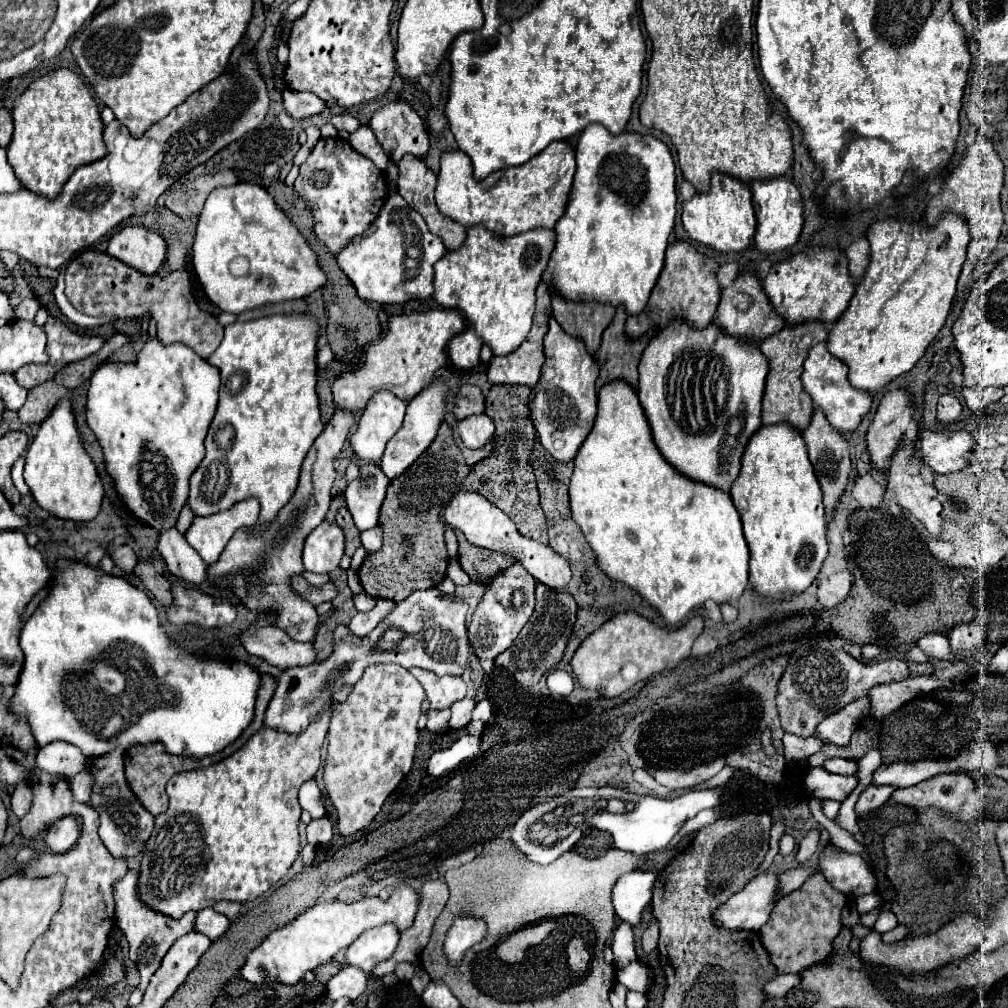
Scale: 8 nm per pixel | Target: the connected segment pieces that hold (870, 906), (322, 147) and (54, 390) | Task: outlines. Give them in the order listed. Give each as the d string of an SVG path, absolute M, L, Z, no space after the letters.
M872 892L872 894L868 894L868 896L860 896L860 898L858 898L858 912L860 912L860 914L866 914L866 912L874 910L878 904L880 904L880 896L878 896L876 892Z
M342 138L318 140L308 160L300 166L294 188L314 214L316 236L334 254L338 254L352 236L362 236L362 232L370 228L388 198L388 182L384 174Z
M54 380L44 382L28 392L28 400L18 416L24 424L42 424L60 400L72 400L72 390L54 384Z

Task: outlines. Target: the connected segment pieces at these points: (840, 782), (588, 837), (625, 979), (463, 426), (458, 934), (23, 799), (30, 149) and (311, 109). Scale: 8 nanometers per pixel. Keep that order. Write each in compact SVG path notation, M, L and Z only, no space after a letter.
M810 768L804 776L804 786L812 796L842 802L856 788L854 776L836 776L824 768Z
M588 828L584 836L578 840L574 850L584 858L598 858L612 846L612 838L608 832L598 832L596 828Z
M632 960L630 964L618 968L616 980L634 992L646 992L650 986L648 968L644 968L644 964L640 960Z
M486 414L482 416L470 416L466 420L458 422L458 434L466 448L482 448L486 446L494 436L494 420Z
M458 916L452 928L448 930L444 942L444 950L450 964L458 964L464 958L464 952L474 946L474 942L480 942L484 936L486 924L482 920L476 920L472 916Z
M28 784L16 786L16 790L12 794L12 812L18 818L24 818L26 812L30 810L30 804L32 804L32 790L30 790L30 786Z
M68 68L54 70L32 82L16 100L12 116L14 134L8 146L8 162L20 184L38 196L56 198L76 168L102 160L108 154L102 140L100 110L84 80Z
M286 88L282 92L282 96L284 96L286 112L296 120L320 114L326 108L326 104L318 96L314 96L312 92L296 92L296 90Z

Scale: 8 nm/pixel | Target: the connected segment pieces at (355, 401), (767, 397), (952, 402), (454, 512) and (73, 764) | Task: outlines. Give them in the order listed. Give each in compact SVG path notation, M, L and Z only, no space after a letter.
M436 308L422 313L411 313L410 316L404 314L390 318L386 336L366 348L362 370L346 372L334 382L334 404L340 410L360 412L378 390L390 390L404 400L412 400L424 386L434 380L434 372L448 362L448 342L456 334L462 334L464 328L464 316L452 308Z
M814 320L810 324L798 324L798 328L782 328L774 336L768 336L766 340L762 340L762 344L760 344L760 350L770 360L770 372L766 376L766 388L764 388L764 400L762 400L762 422L764 424L788 422L794 428L798 428L800 432L804 432L806 426L810 424L814 404L810 400L810 394L806 394L806 390L802 388L802 380L800 380L802 370L804 370L802 364L808 356L808 348L798 346L800 338L808 332L812 332L812 344L824 342L828 336L826 324L818 324Z
M942 396L938 400L938 420L940 422L954 422L962 412L962 406L956 396Z
M458 492L452 502L446 506L444 510L444 518L446 518L446 524L450 524L454 530L462 530L464 536L468 538L468 542L480 546L480 548L488 548L488 550L500 550L500 552L508 552L512 554L518 562L524 564L524 568L542 584L554 588L554 590L562 590L570 578L572 578L572 572L570 572L570 564L558 554L554 552L550 546L546 544L540 544L532 538L526 538L522 536L514 522L510 520L508 514L504 514L500 508L496 508L492 502L488 502L484 496L480 494L474 494L474 492Z
M54 740L54 744L38 750L36 764L38 764L38 768L42 768L44 772L64 774L64 776L70 780L70 778L76 776L82 768L86 768L88 760L86 760L86 756L82 756L82 752L80 752L78 748L74 748L72 744L66 744L66 742L62 742L62 740Z

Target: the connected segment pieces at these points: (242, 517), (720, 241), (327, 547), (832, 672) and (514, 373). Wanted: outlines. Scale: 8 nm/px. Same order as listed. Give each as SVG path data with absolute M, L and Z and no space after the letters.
M242 500L226 512L214 516L196 516L194 524L186 532L188 544L202 556L206 564L214 564L228 540L238 528L250 528L258 522L258 502Z
M714 172L708 192L696 192L682 206L682 222L688 236L696 242L712 246L720 252L740 252L752 244L756 232L756 216L750 186L734 176Z
M324 520L318 528L314 528L304 544L304 566L310 572L322 574L338 568L344 556L344 532L336 522Z
M814 636L800 642L788 658L788 666L778 682L776 704L782 730L796 736L812 736L816 724L826 716L840 712L846 704L866 696L878 684L900 682L910 676L908 662L886 658L874 664L864 664L834 644L834 636Z
M542 280L536 290L536 314L534 314L534 324L528 334L528 338L516 348L516 352L510 352L510 356L492 356L488 364L488 380L492 384L526 384L534 386L540 378L540 368L544 364L544 334L548 332L548 320L550 320L550 288Z

